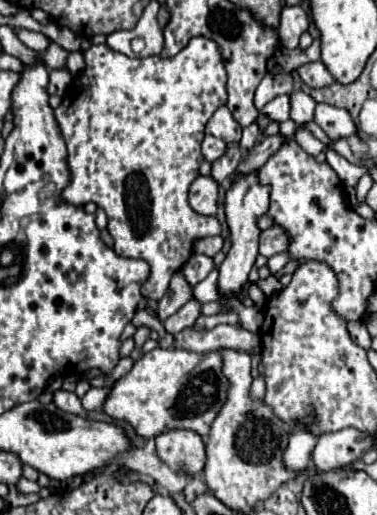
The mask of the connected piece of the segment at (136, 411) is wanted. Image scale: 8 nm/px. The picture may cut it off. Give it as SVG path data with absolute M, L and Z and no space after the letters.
M155 348L143 354L129 374L119 378L103 402L103 412L133 426L137 436L149 440L169 430L193 430L207 436L213 418L225 404L227 378L221 374L217 352L197 354L179 348Z

